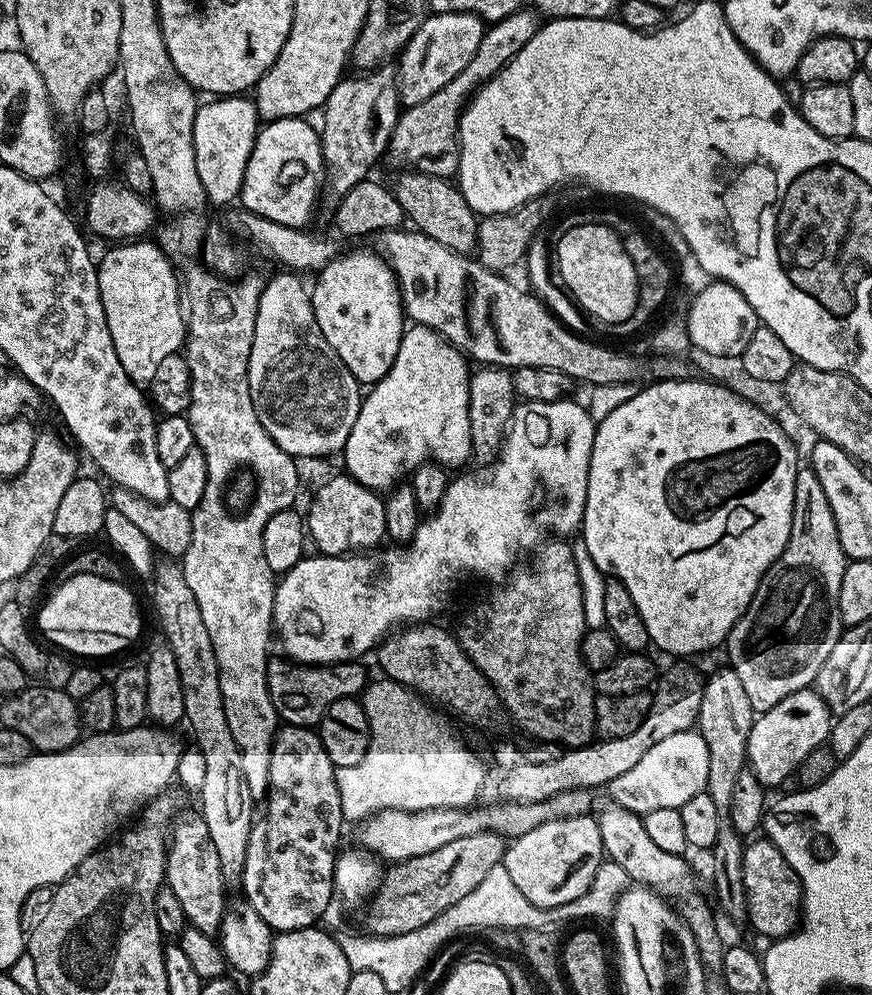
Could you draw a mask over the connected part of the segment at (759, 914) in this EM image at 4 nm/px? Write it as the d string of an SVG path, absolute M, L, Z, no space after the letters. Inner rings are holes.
M752 838L744 845L742 858L742 882L746 890L746 906L748 907L747 923L760 936L768 936L769 941L781 940L796 931L802 919L802 889L795 870L786 862L784 855L774 846L774 842L767 838Z

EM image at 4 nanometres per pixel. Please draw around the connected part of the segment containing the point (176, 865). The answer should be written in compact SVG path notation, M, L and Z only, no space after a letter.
M200 814L183 816L181 815L170 828L168 857L164 867L166 887L174 890L178 903L182 905L185 921L191 927L202 930L202 934L207 936L216 936L224 922L226 911L226 903L224 904L226 885L221 863L218 862L217 849L202 816Z

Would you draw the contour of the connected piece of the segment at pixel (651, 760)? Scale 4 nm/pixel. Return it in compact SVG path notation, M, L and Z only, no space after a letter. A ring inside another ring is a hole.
M693 730L658 742L658 746L652 747L642 757L642 762L608 784L606 795L611 803L621 804L643 818L650 810L681 808L690 802L690 798L694 798L694 794L707 789L709 778L710 753L706 751L706 742L702 742L699 731Z

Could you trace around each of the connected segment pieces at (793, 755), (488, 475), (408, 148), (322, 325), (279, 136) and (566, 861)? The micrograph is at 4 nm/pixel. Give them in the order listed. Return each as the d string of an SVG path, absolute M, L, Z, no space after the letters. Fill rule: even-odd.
M811 687L782 698L778 706L770 706L770 710L759 713L753 719L748 739L747 767L765 789L779 789L782 778L794 776L802 758L806 758L810 750L818 750L827 745L833 719L834 714L820 693Z
M572 398L555 400L554 402L534 402L525 400L517 403L512 409L512 418L508 421L508 427L504 434L504 442L500 445L498 455L487 465L485 472L468 472L465 476L449 479L448 488L440 499L440 504L431 514L425 515L416 527L416 533L406 546L400 546L395 552L388 548L385 552L381 550L369 550L363 554L349 554L346 556L326 556L323 554L305 555L303 560L292 567L289 572L279 577L274 594L274 610L272 611L272 622L278 644L284 647L283 655L289 661L297 664L341 664L347 660L360 660L364 655L371 653L379 645L385 636L401 626L423 624L431 621L431 616L436 616L448 604L452 591L456 588L456 580L463 576L485 576L492 582L500 582L513 571L516 559L520 556L520 548L535 550L549 539L550 533L556 538L568 538L571 532L579 533L584 522L584 507L586 506L586 486L588 485L588 471L590 470L590 454L594 446L594 434L597 423L592 420L587 407L583 403L575 404Z
M519 8L506 18L489 23L484 29L482 42L478 42L478 50L474 58L453 80L446 82L438 94L430 94L426 102L405 107L400 113L394 134L388 143L387 155L400 170L425 172L428 176L452 178L460 167L460 114L468 103L473 92L484 84L540 32L541 13L534 8Z
M375 250L341 251L326 267L319 269L316 278L310 295L322 338L330 342L334 354L338 354L346 370L350 370L361 385L377 384L390 366L394 366L406 327L400 286L391 266Z
M291 116L267 121L259 129L249 161L246 162L244 181L238 197L239 203L244 203L241 205L247 211L258 214L262 218L270 218L270 222L282 222L282 226L291 228L304 228L312 212L314 216L314 209L317 207L318 197L322 192L324 159L320 149L319 131L315 127L311 128L308 122L307 119Z
M595 815L571 816L570 818L558 818L550 822L542 822L542 826L534 826L534 830L526 830L526 834L515 837L505 847L502 866L514 886L522 890L522 895L530 898L534 906L539 908L561 908L586 894L598 874L598 866L603 864L606 857L602 846L602 834Z

